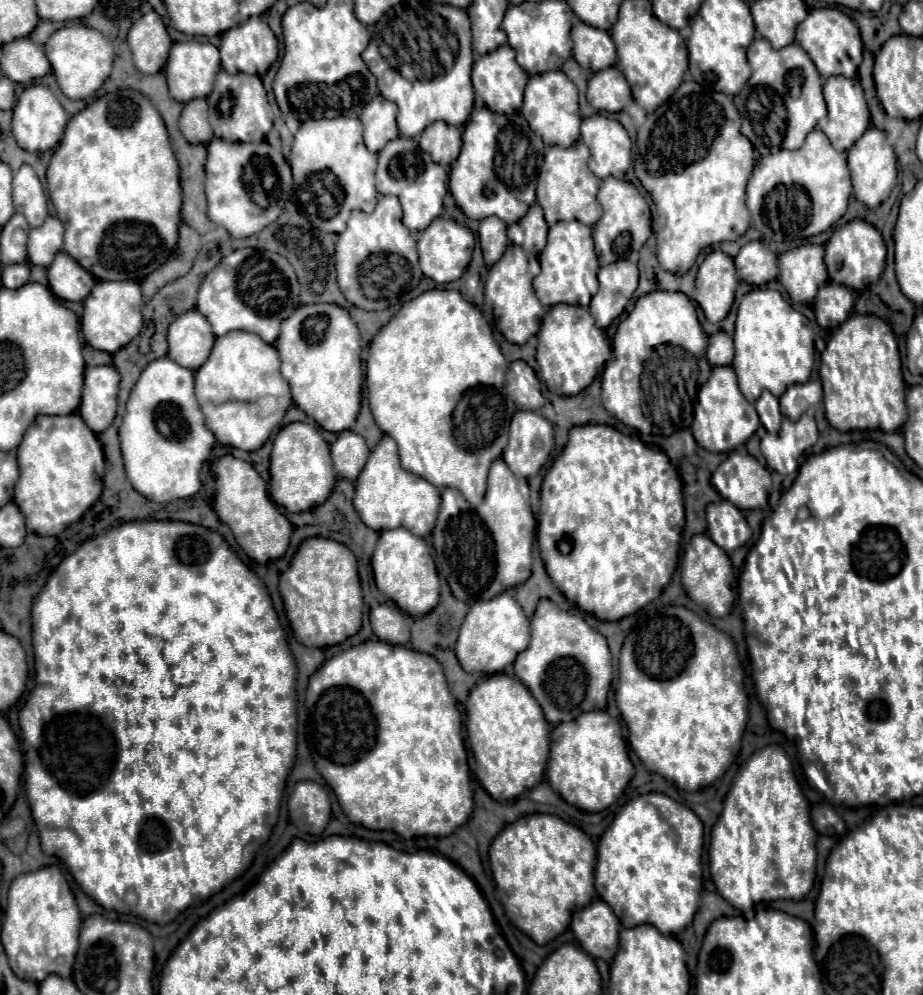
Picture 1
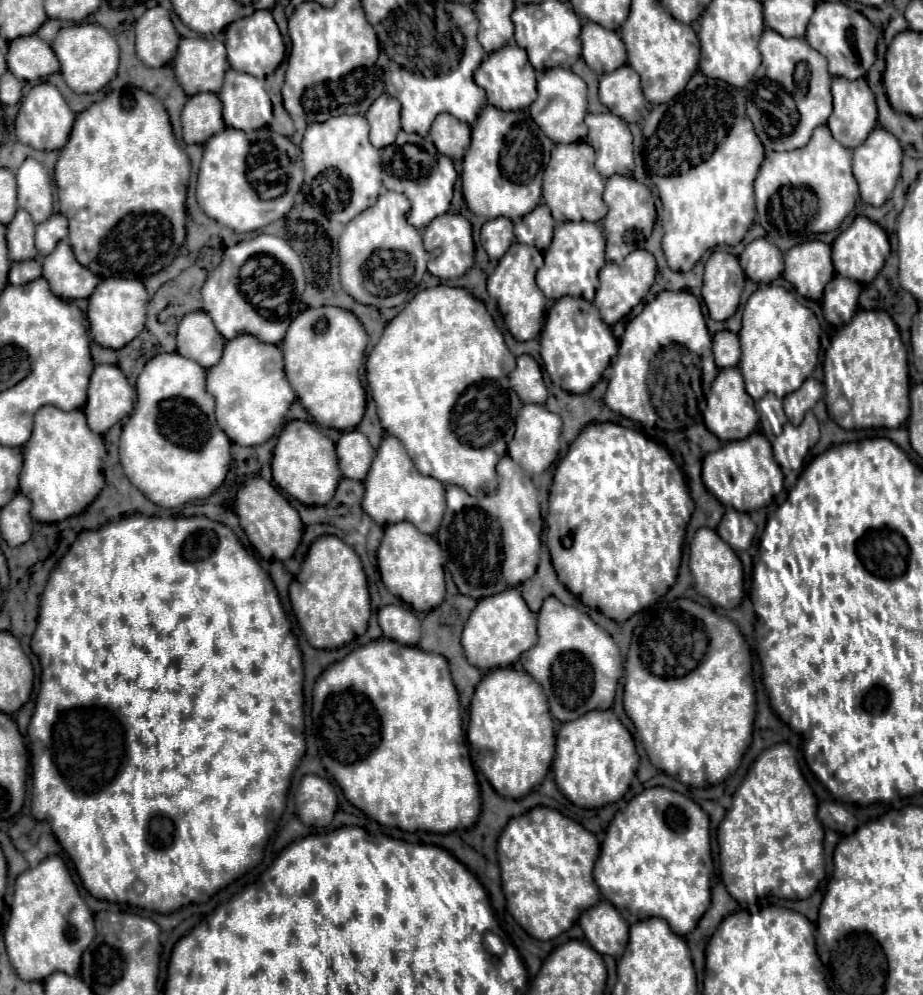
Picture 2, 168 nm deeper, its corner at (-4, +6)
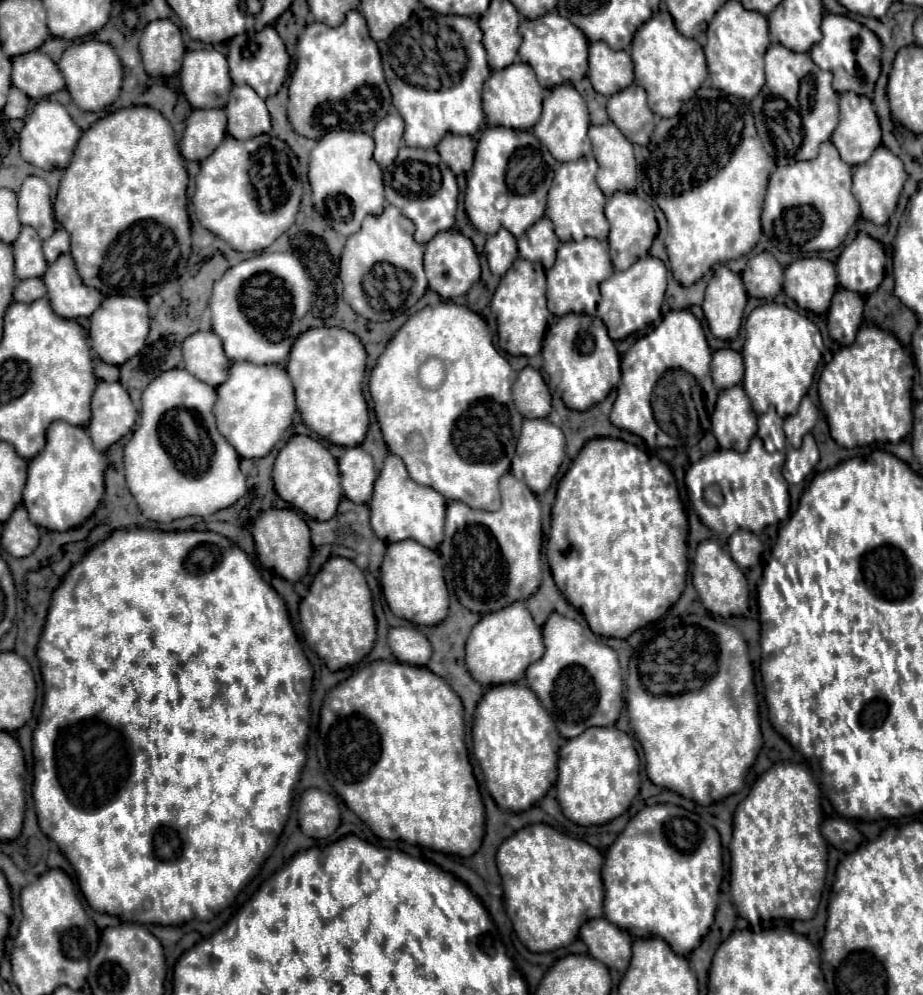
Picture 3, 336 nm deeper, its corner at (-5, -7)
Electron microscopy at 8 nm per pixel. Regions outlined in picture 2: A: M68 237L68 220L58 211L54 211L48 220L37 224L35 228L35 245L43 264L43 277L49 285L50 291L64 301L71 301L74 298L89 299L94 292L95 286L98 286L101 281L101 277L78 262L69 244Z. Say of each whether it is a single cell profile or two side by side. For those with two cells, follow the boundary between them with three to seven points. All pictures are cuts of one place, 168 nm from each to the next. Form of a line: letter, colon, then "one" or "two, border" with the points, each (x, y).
A: two, border (67, 239), (62, 239), (50, 253), (40, 258)

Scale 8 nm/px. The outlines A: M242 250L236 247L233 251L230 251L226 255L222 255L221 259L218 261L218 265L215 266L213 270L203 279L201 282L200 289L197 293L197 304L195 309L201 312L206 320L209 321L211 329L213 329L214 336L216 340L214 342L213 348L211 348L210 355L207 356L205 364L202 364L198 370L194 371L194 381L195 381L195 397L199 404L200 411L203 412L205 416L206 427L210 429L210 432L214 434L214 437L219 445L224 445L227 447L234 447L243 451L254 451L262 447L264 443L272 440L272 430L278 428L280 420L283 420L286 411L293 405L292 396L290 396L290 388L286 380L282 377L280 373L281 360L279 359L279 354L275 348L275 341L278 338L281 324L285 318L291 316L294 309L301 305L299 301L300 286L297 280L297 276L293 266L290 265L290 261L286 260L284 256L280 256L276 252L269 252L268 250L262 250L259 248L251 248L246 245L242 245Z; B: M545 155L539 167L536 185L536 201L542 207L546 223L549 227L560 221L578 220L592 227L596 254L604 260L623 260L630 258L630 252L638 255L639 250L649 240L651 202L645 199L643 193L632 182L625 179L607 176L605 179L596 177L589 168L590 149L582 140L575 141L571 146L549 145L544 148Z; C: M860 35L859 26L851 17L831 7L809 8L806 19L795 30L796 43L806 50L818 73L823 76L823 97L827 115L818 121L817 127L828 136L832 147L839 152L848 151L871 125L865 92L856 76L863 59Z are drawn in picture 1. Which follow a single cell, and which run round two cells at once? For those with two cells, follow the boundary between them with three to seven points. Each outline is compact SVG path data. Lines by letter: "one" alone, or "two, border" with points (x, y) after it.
A: two, border (217, 337), (227, 331), (250, 331), (274, 345)
B: two, border (601, 179), (598, 182), (596, 198), (601, 206), (602, 213), (592, 227)
C: two, border (856, 77), (834, 74), (823, 79)

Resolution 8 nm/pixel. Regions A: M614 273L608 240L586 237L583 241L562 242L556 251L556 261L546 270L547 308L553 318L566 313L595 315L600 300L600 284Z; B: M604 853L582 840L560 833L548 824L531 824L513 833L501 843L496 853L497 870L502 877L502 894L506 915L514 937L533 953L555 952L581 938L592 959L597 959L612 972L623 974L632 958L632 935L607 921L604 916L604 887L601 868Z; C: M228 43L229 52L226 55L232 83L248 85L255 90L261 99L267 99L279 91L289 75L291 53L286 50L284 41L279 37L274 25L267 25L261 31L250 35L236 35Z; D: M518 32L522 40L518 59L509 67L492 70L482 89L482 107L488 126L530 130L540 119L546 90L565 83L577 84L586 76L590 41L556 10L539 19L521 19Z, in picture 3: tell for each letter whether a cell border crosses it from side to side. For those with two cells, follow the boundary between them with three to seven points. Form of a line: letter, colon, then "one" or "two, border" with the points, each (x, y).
A: one
B: two, border (603, 916), (588, 919), (579, 928), (578, 937)
C: one
D: two, border (518, 59), (525, 62), (531, 68), (538, 83), (545, 90)

